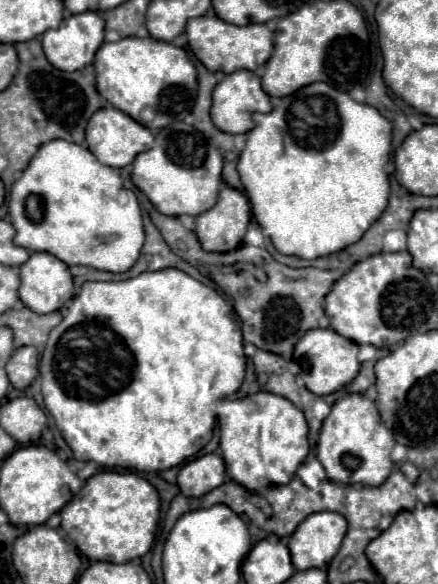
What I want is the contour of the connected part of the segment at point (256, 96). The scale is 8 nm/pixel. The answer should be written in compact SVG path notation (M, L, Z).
M237 70L227 74L215 88L213 88L213 104L211 104L211 120L213 124L227 132L227 134L245 134L253 128L251 114L253 112L269 112L273 106L269 96L261 88L261 80L249 70Z

